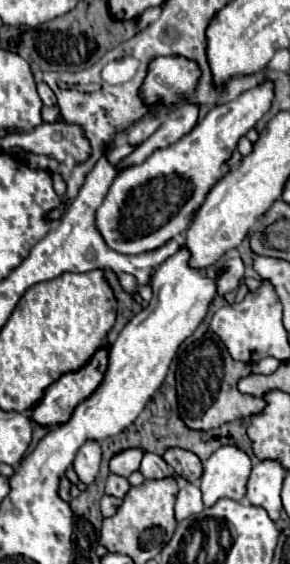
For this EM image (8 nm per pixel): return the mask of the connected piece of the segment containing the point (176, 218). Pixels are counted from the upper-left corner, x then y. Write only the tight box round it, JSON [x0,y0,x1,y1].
[95,81,273,255]

